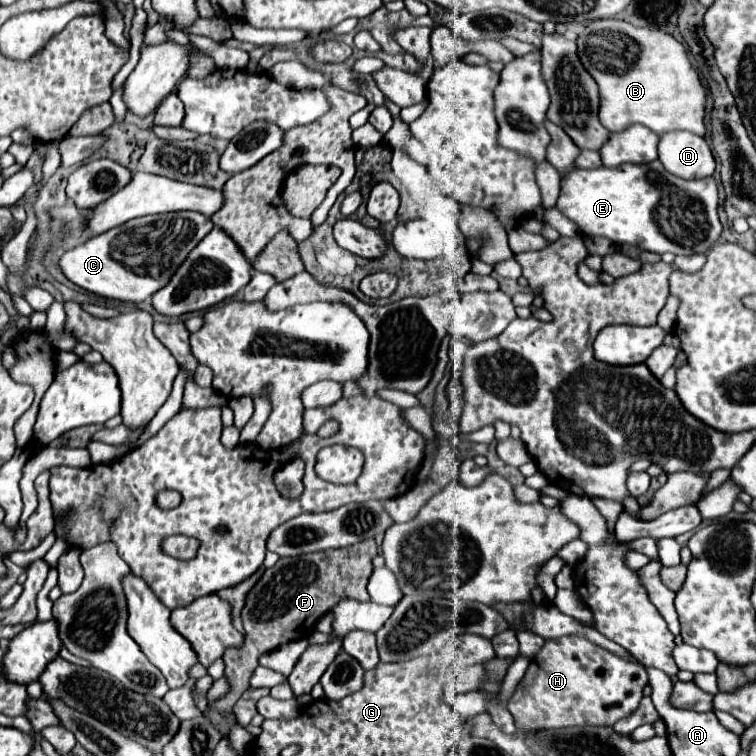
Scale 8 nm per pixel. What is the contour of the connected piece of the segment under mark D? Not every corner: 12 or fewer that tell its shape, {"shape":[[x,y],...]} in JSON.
{"shape":[[689,131],[661,135],[659,161],[683,179],[715,171],[707,141]]}

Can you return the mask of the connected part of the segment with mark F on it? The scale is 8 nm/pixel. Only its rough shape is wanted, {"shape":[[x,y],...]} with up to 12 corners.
{"shape":[[375,539],[281,557],[241,609],[223,655],[221,737],[263,653],[307,639],[341,597],[369,599]]}

